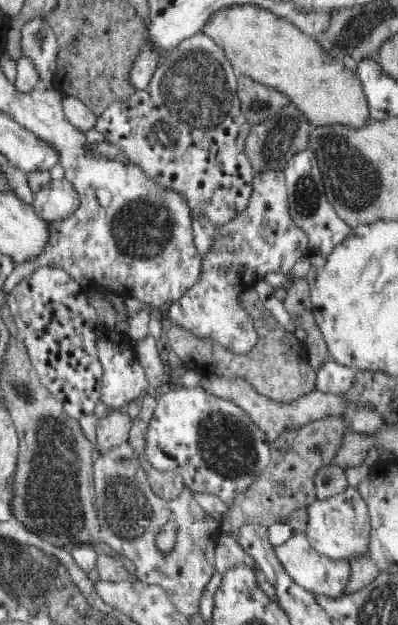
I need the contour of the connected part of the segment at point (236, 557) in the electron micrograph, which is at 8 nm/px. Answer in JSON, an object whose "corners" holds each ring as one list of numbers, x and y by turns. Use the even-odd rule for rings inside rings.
{"corners":[[234,532,224,534,219,537,219,543,216,547,216,567,221,574,227,569,236,566,246,566,256,574,260,587,273,599,276,599,277,593,275,587,268,581,266,574,261,567,254,562,254,559,235,541]]}

